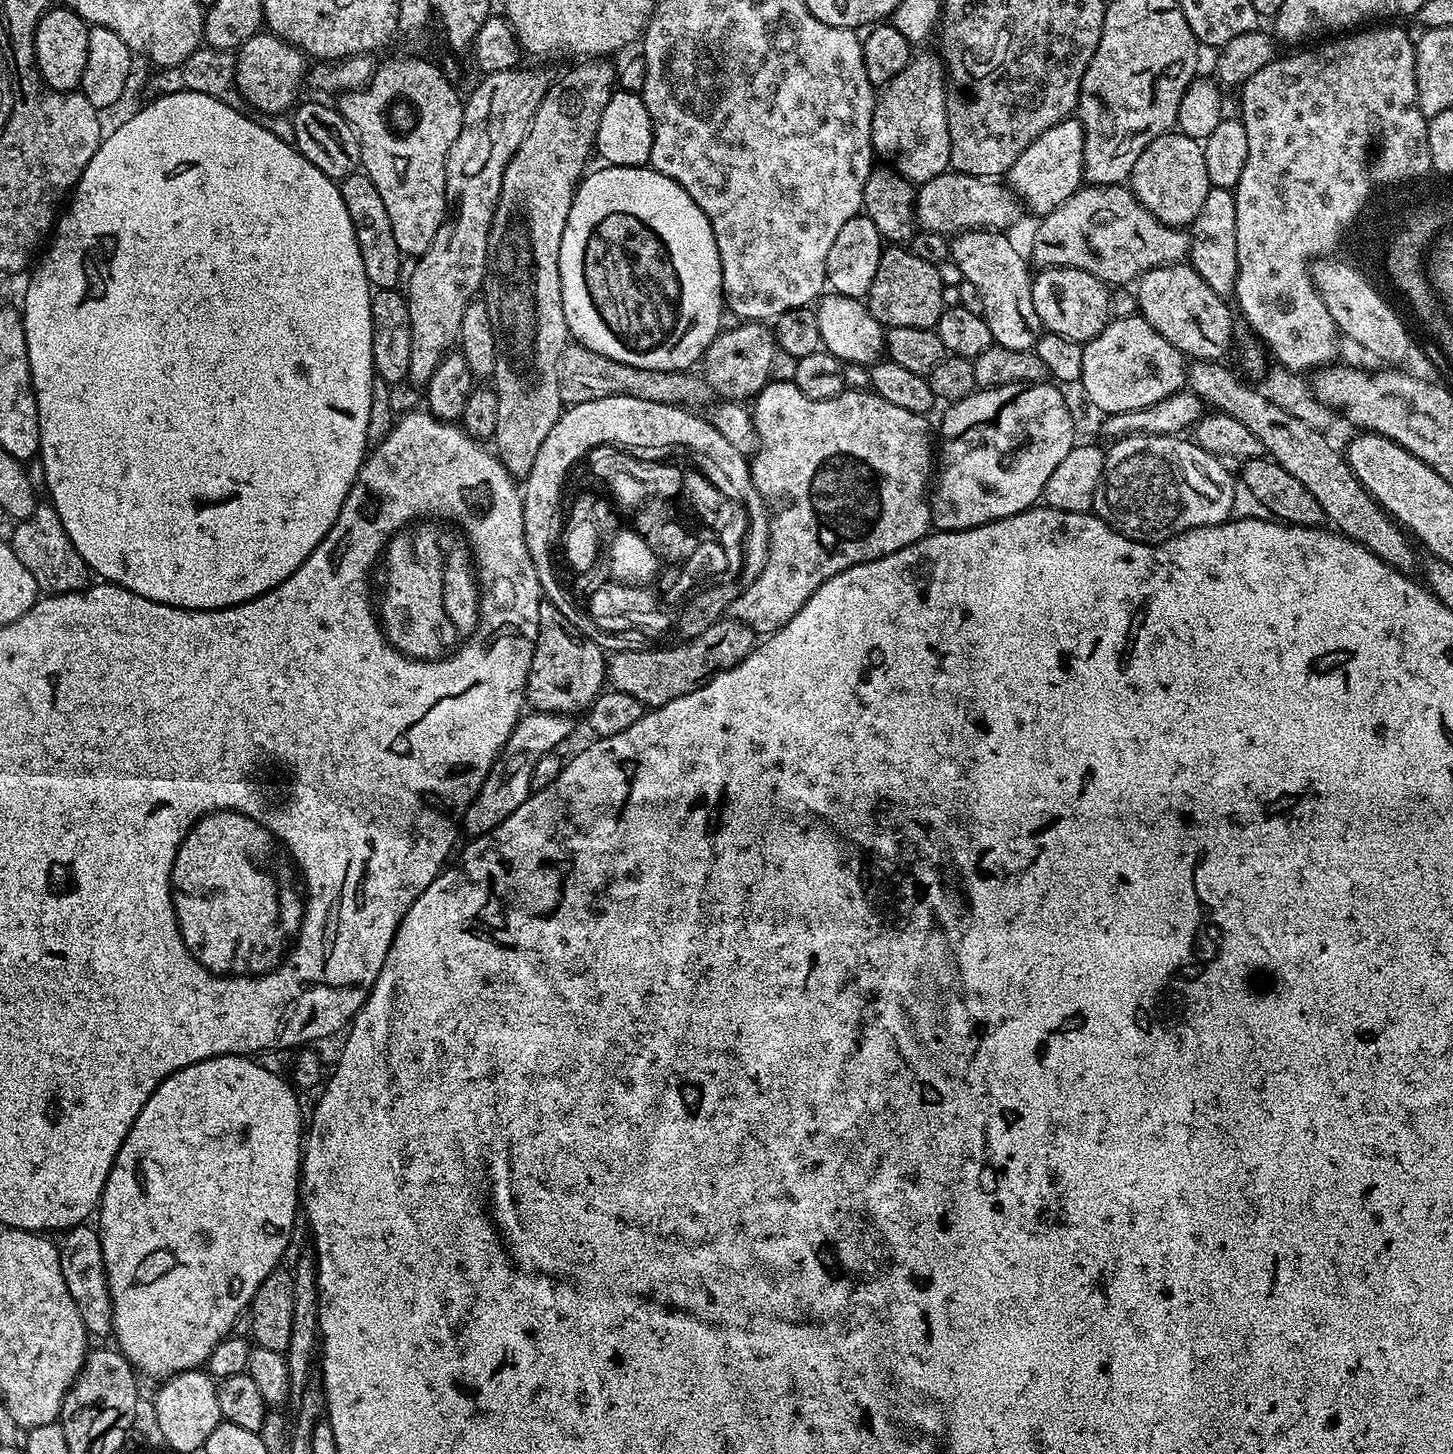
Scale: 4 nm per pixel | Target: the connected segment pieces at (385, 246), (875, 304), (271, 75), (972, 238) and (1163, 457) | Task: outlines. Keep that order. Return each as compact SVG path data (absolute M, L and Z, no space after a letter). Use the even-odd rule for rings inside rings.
M357 170L339 181L342 202L346 202L346 211L350 213L350 222L354 222L354 234L358 238L358 250L362 254L362 266L366 266L366 278L373 289L396 288L401 283L398 242L394 242L394 229L390 227L390 214L378 194L378 186L370 182L363 171Z
M888 246L881 251L878 274L870 286L866 303L878 323L885 329L898 326L935 329L944 313L946 289L937 265L923 261L904 246Z
M261 30L251 36L241 48L236 49L235 55L235 89L240 92L249 109L252 107L260 112L287 113L297 103L296 95L300 92L300 83L303 80L305 83L306 80L306 57L295 45L288 44L281 36Z
M984 230L957 235L956 242L954 240L954 259L965 281L969 285L972 283L984 299L982 312L990 326L993 341L1026 352L1035 349L1036 340L1042 335L1042 325L1034 310L1033 277L1030 272L1028 276L1030 264L1025 253L1023 256L1004 236L1007 235L989 234Z
M1121 436L1104 458L1104 478L1094 494L1092 512L1101 516L1116 532L1132 540L1143 540L1159 544L1171 536L1182 534L1191 528L1222 524L1233 515L1234 496L1237 481L1232 480L1228 468L1219 456L1212 456L1202 450L1191 439L1175 436Z

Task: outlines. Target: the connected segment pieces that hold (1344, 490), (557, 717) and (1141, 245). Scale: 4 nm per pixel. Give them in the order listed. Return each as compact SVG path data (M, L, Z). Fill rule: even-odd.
M1191 361L1186 368L1189 391L1195 393L1211 409L1236 418L1253 431L1262 442L1265 453L1287 473L1302 482L1302 486L1306 486L1306 490L1310 490L1314 498L1318 498L1318 506L1322 506L1327 523L1338 530L1340 535L1348 536L1354 542L1366 546L1366 550L1382 558L1382 562L1390 567L1405 574L1411 573L1411 568L1416 564L1413 541L1364 489L1360 479L1353 474L1345 455L1332 446L1326 438L1328 436L1274 402L1268 401L1257 387L1250 387L1238 380L1223 364L1221 361Z
M528 710L521 715L510 738L506 738L506 746L489 770L486 782L482 782L478 794L464 809L462 832L465 837L475 838L494 830L494 826L506 822L506 818L510 818L510 814L514 814L514 810L518 810L518 806L526 802L526 798L534 791L532 775L538 758L542 758L548 752L556 752L571 733L573 725L571 715L558 712Z
M1088 184L1081 186L1073 196L1066 198L1050 215L1039 221L1032 236L1030 260L1037 269L1077 268L1094 274L1109 286L1128 286L1140 279L1144 273L1167 264L1179 264L1187 257L1190 236L1183 228L1166 226L1124 184Z

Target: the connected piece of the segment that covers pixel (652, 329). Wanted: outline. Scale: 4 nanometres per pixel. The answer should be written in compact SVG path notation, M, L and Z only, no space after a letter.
M600 166L597 172L591 172L589 171L581 179L580 185L576 187L558 254L562 310L566 314L569 337L575 343L586 346L606 358L614 358L614 362L626 362L626 366L634 366L642 370L670 370L671 372L687 372L695 369L703 361L705 350L711 346L714 338L720 335L719 318L726 309L718 242L714 238L714 230L706 214L702 214L694 198L690 198L690 194L686 194L686 190L678 186L678 182L666 178L666 174L656 171L651 166L642 168Z

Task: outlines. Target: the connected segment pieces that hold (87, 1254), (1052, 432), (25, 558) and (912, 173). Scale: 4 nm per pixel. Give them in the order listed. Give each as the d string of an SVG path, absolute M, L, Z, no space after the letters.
M91 1223L75 1224L63 1233L64 1241L59 1241L60 1265L62 1278L66 1278L66 1290L70 1290L70 1298L74 1298L74 1306L78 1306L78 1314L82 1314L82 1322L86 1326L89 1337L112 1336L112 1299L106 1278L106 1266L102 1258L102 1242L100 1233Z
M1041 382L1039 384L1007 384L997 388L982 388L971 392L966 398L949 403L940 420L940 440L938 436L938 476L940 472L940 485L936 488L936 496L931 501L932 522L941 532L960 532L964 528L976 528L980 524L989 524L992 520L1001 520L1007 516L1013 516L1019 512L1025 512L1027 508L1033 507L1043 497L1046 478L1054 474L1058 462L1070 454L1070 450L1077 443L1076 428L1072 425L1072 412L1064 401L1061 389L1052 382Z
M37 503L30 518L19 521L13 527L10 543L18 562L22 562L22 566L26 566L26 570L30 570L37 589L41 593L79 592L89 583L90 569L78 554L78 550L74 550L51 503Z
M924 52L913 55L907 66L879 89L872 119L872 147L877 157L885 156L887 163L907 180L922 185L930 178L949 171L950 130L946 118L946 69L939 55Z

